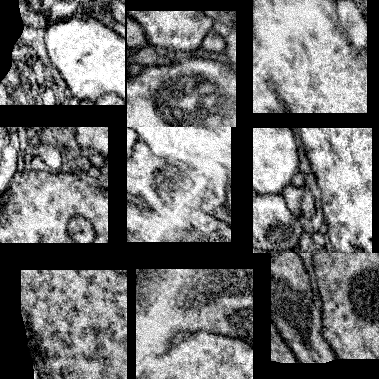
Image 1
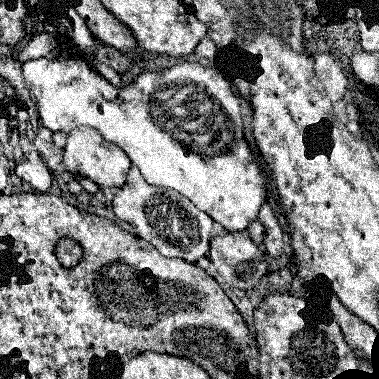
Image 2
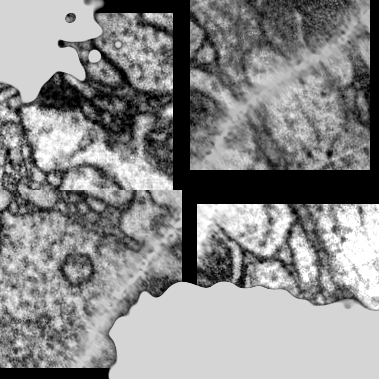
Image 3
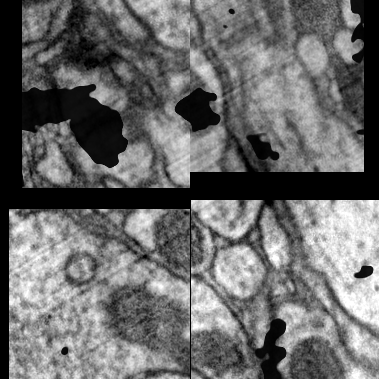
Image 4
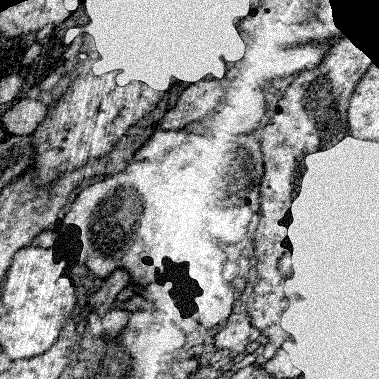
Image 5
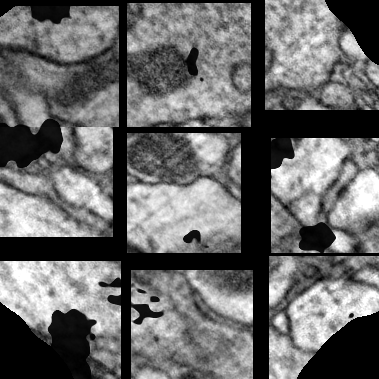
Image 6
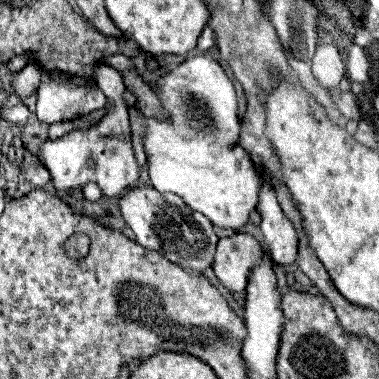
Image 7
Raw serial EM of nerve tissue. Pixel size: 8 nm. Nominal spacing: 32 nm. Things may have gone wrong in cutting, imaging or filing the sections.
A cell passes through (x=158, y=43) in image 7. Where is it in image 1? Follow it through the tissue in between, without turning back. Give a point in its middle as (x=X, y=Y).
(x=171, y=20)

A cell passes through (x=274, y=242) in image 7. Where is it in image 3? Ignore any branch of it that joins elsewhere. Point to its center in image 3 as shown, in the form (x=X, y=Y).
(x=305, y=258)

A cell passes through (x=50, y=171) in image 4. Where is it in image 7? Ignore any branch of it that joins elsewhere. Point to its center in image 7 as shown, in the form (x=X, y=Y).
(x=40, y=178)

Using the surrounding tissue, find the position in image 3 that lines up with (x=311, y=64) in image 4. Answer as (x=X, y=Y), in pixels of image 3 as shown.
(x=335, y=72)

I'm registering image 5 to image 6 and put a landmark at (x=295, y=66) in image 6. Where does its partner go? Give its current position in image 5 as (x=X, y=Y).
(x=274, y=297)

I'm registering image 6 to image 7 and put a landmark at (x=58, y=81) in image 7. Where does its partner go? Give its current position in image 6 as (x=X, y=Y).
(x=378, y=210)

